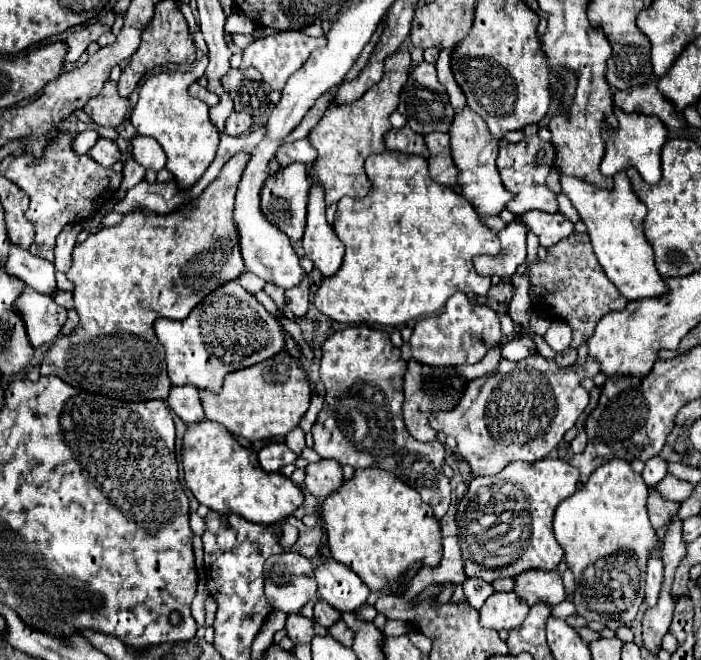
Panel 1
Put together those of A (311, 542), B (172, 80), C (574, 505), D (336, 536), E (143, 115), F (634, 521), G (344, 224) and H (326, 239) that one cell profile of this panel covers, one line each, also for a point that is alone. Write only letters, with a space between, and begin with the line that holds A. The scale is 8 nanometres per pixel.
A
B E
C F
D
G
H

